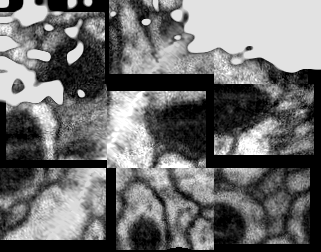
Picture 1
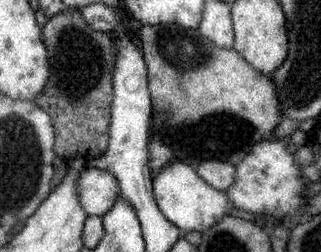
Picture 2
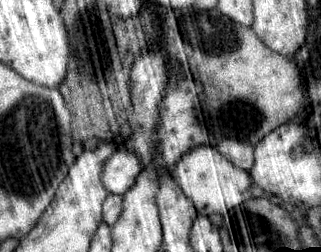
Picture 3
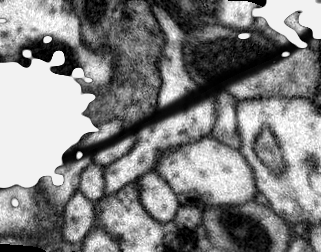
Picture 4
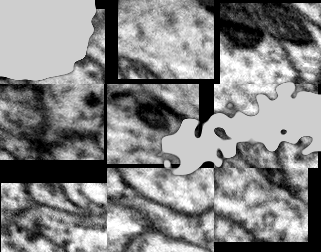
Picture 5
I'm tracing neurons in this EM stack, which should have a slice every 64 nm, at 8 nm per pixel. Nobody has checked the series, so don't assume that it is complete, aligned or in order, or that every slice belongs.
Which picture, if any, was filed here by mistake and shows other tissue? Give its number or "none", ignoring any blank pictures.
5

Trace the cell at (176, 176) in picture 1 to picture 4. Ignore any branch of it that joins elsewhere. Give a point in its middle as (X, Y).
(205, 177)

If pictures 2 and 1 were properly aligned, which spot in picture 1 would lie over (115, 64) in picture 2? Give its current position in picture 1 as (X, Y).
(123, 51)

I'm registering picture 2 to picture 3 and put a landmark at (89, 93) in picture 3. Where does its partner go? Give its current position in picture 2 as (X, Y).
(73, 104)

